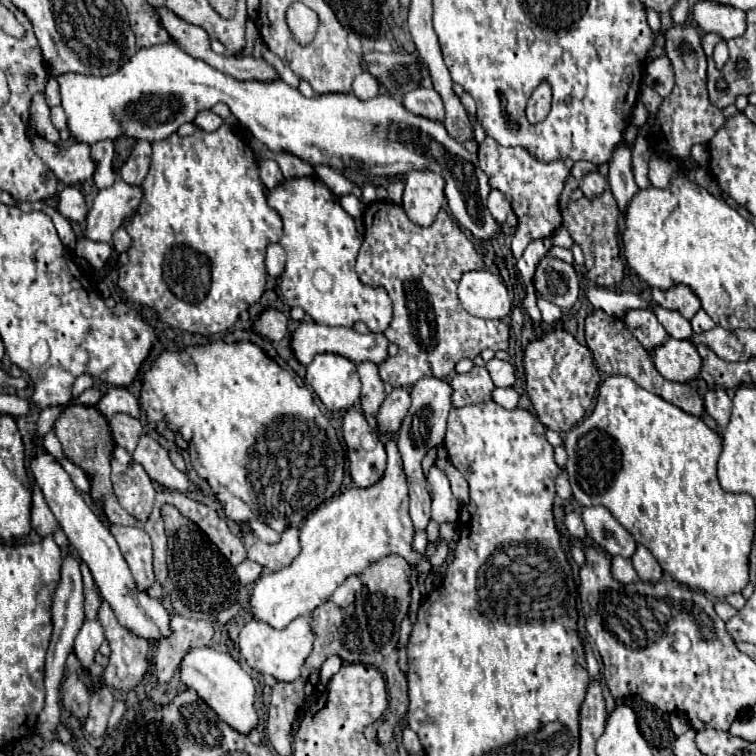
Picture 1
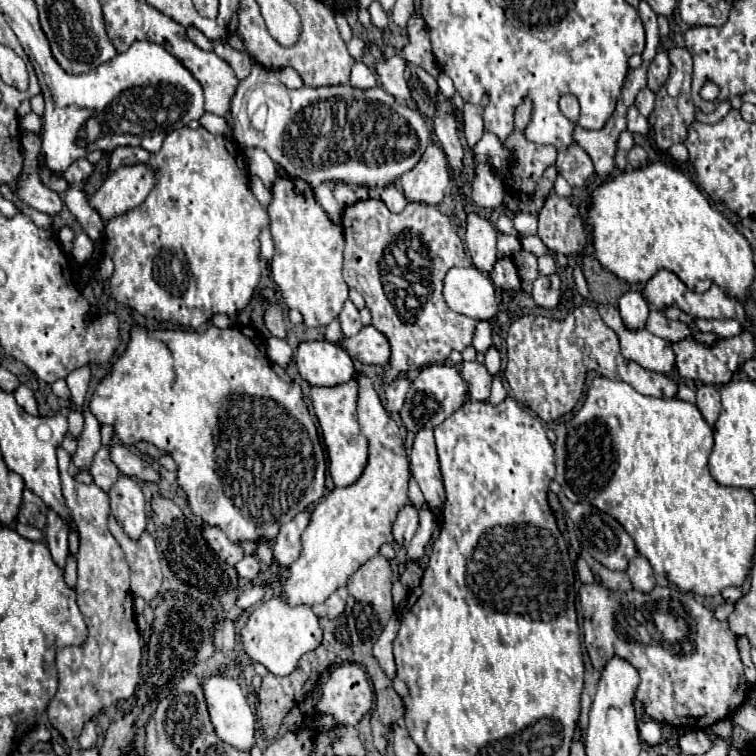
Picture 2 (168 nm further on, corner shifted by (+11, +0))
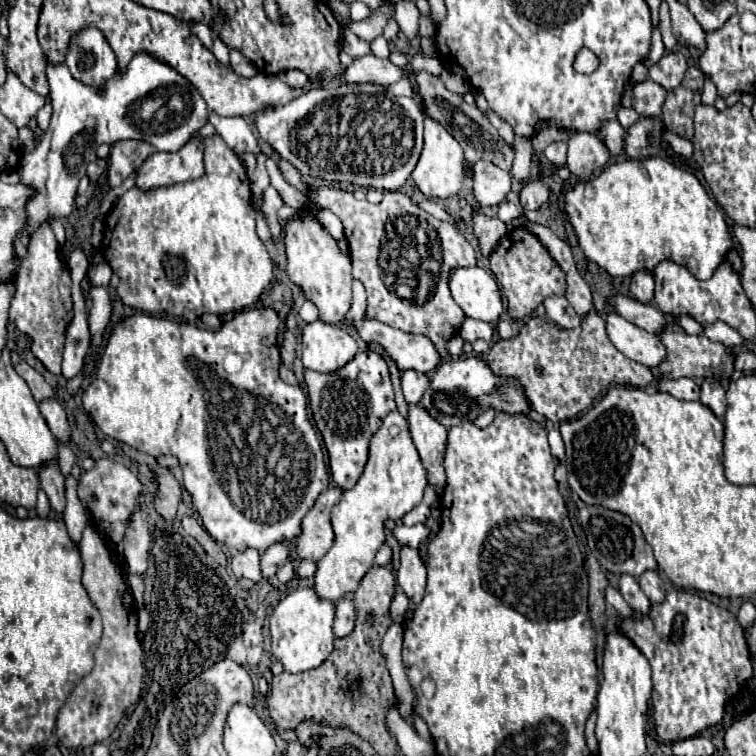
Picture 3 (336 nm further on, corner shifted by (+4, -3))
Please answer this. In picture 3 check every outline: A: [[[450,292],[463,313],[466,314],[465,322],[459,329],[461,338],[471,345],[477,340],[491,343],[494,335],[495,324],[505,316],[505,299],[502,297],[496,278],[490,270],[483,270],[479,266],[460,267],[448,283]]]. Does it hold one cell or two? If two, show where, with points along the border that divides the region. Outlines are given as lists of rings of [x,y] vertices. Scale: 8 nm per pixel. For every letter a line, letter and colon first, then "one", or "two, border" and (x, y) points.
A: two, border (466, 317), (489, 321), (494, 325)

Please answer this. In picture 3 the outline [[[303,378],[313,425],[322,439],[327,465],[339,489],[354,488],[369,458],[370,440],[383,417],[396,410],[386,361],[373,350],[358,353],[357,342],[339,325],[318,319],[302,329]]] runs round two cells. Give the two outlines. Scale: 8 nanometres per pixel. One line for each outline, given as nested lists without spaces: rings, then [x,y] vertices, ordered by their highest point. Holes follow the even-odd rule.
[[[318,319],[302,329],[301,348],[305,369],[315,372],[338,372],[358,354],[357,342],[339,325]]]
[[[373,350],[356,354],[338,372],[303,370],[305,391],[313,425],[322,439],[327,465],[339,489],[354,488],[369,458],[370,440],[383,417],[396,410],[395,396],[386,361]]]

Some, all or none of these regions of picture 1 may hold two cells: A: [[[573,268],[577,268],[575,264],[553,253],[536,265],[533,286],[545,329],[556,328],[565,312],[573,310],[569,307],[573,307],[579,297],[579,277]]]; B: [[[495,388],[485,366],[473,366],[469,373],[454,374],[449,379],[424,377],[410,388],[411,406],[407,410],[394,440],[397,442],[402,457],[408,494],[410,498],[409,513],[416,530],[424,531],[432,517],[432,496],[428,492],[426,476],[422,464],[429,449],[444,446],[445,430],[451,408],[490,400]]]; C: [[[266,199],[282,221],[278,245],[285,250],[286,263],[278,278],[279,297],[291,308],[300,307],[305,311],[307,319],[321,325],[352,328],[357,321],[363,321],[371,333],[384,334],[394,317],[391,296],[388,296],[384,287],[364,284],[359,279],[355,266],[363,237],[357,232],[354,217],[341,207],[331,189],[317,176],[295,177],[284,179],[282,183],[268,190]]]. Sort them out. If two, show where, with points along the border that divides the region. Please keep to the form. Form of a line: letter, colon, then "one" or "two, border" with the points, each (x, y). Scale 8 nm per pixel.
A: two, border (538, 298), (541, 297), (549, 300), (565, 311)
B: two, border (448, 379), (447, 382), (451, 389), (450, 405), (452, 407)
C: one

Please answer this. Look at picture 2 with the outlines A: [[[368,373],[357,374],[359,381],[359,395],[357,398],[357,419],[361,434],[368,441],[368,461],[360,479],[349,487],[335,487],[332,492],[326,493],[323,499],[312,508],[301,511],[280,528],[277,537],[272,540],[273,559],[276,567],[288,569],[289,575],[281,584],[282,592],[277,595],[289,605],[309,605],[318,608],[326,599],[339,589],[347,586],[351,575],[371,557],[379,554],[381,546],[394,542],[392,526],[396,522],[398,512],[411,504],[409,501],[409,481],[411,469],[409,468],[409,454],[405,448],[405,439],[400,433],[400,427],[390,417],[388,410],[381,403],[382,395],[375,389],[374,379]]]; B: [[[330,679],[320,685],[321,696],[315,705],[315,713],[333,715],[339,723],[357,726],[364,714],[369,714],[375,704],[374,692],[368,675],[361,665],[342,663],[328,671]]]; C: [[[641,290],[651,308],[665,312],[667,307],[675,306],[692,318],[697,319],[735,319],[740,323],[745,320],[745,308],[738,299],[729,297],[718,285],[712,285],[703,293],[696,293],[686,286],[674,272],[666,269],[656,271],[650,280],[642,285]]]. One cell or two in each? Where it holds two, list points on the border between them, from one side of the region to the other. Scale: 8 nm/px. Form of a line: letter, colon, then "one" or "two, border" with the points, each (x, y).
A: two, border (312, 508), (308, 524), (300, 535), (300, 554), (288, 568)
B: one
C: one

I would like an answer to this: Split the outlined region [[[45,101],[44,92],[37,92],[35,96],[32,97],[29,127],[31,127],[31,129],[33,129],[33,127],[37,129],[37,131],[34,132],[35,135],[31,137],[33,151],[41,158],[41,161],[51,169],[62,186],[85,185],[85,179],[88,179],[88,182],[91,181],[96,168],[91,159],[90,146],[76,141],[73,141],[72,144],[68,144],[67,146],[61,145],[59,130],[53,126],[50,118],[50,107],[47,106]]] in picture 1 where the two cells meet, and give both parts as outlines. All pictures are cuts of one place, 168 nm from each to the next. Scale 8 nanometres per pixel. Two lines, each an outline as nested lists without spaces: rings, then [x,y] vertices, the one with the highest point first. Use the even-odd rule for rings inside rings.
[[[37,92],[32,97],[30,107],[30,124],[29,127],[37,129],[35,135],[43,137],[43,139],[53,143],[53,145],[61,145],[61,137],[59,130],[53,126],[50,118],[50,107],[45,102],[45,93]]]
[[[38,135],[31,137],[32,148],[62,186],[85,185],[91,181],[95,164],[91,159],[90,146],[73,141],[72,144],[53,145]]]

